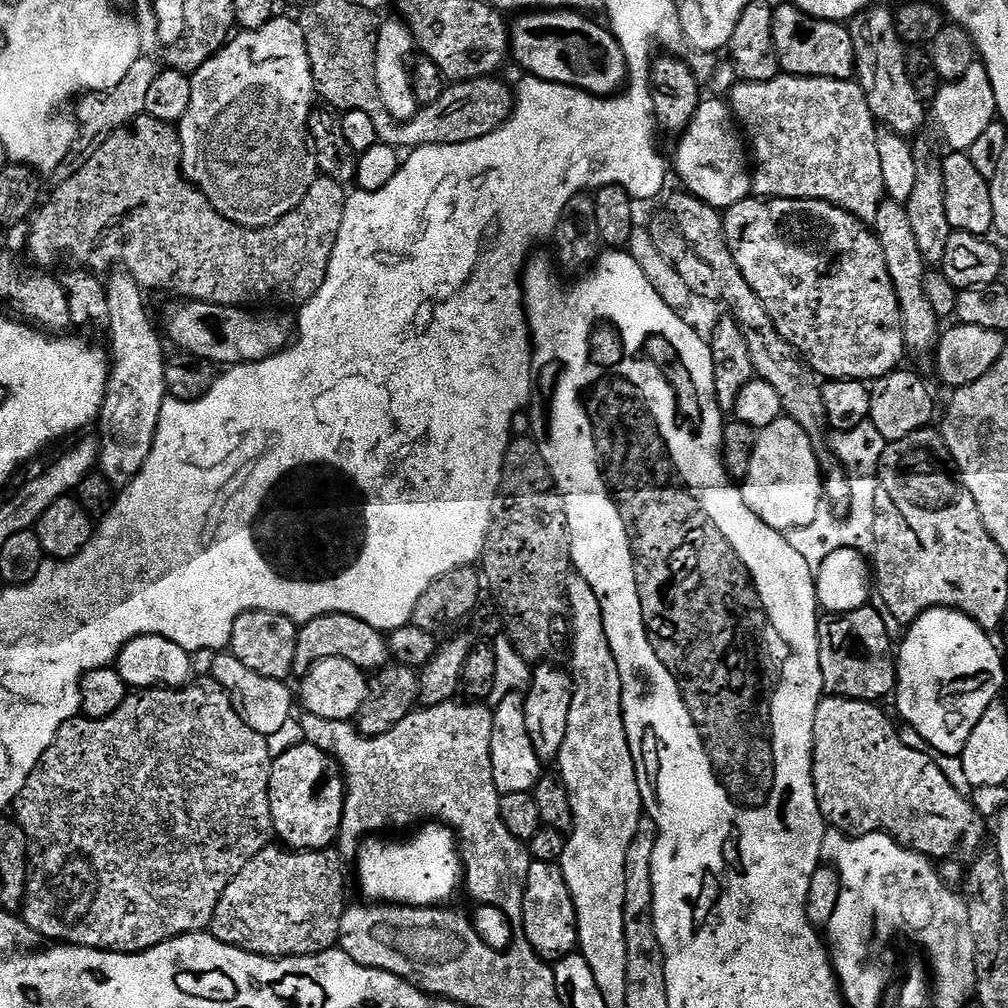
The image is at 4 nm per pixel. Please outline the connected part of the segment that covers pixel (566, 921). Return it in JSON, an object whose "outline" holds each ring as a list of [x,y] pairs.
{"outline":[[[532,861],[530,874],[526,874],[522,922],[530,946],[545,962],[558,961],[577,951],[580,943],[578,918],[574,910],[574,902],[570,898],[570,886],[566,886],[566,878],[559,864]]]}

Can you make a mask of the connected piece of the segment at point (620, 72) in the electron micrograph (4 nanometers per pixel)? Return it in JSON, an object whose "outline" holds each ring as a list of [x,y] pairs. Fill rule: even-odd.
{"outline":[[[575,10],[525,11],[510,24],[511,59],[533,72],[537,81],[571,84],[601,98],[615,96],[625,87],[628,63],[611,31],[592,20],[591,15]]]}

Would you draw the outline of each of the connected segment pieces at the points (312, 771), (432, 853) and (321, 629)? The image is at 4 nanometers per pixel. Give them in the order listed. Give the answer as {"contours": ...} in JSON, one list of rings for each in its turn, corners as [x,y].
{"contours":[[[[301,742],[275,757],[268,793],[272,827],[281,845],[292,850],[315,850],[337,843],[344,813],[344,774],[318,746]]],[[[439,822],[425,823],[417,832],[420,832],[417,836],[412,836],[409,840],[400,840],[397,844],[392,840],[384,840],[388,838],[368,838],[361,843],[360,850],[354,858],[354,863],[356,863],[356,876],[360,879],[360,892],[365,896],[361,897],[363,897],[365,901],[378,904],[402,904],[409,908],[435,908],[437,906],[447,905],[449,903],[448,899],[450,899],[459,888],[461,891],[464,866],[460,858],[460,846],[456,839],[456,833],[453,832],[451,828]]],[[[350,614],[319,616],[297,631],[293,673],[306,674],[315,664],[326,658],[342,658],[346,662],[354,662],[354,666],[371,674],[381,668],[387,668],[390,663],[388,636]]]]}

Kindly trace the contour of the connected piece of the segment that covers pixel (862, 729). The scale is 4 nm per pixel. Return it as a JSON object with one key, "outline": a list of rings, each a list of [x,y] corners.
{"outline":[[[841,696],[821,699],[814,714],[812,777],[820,813],[825,821],[847,837],[886,832],[895,836],[903,848],[920,852],[936,862],[955,857],[952,855],[956,848],[960,848],[961,854],[967,858],[975,857],[984,844],[984,820],[976,813],[975,806],[952,785],[951,778],[931,760],[933,757],[924,752],[904,744],[891,718],[875,703],[847,700]]]}

